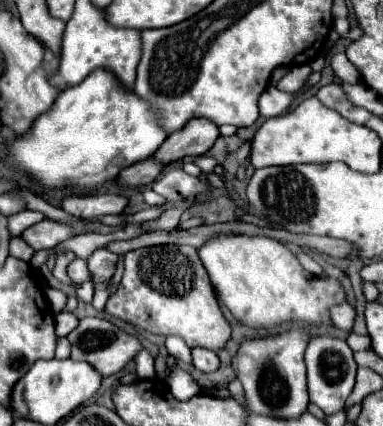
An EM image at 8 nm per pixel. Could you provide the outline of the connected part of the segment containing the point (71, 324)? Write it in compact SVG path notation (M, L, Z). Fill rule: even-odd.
M58 313L56 315L56 333L58 337L66 337L70 331L74 331L78 325L78 319L74 313Z

